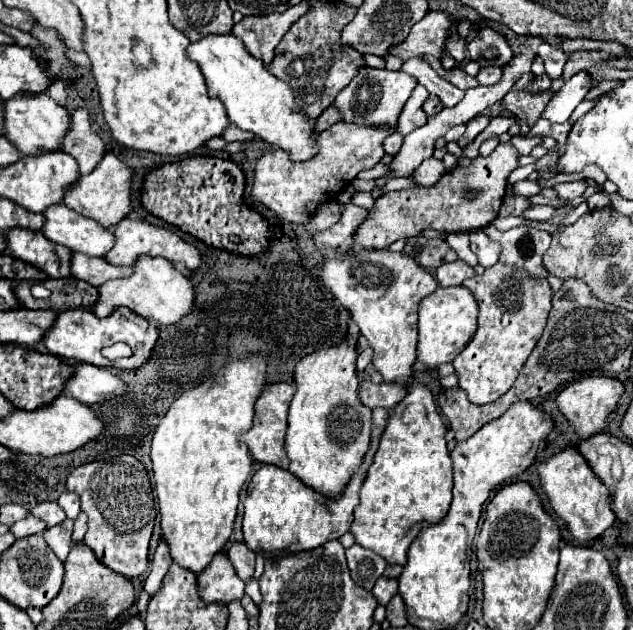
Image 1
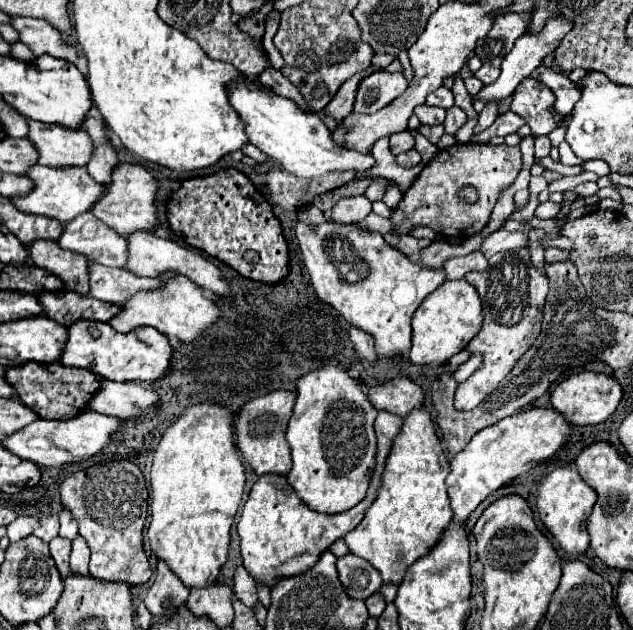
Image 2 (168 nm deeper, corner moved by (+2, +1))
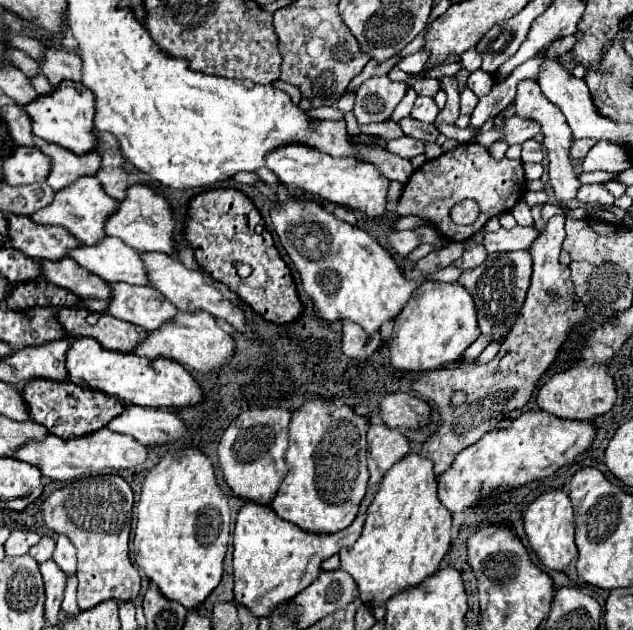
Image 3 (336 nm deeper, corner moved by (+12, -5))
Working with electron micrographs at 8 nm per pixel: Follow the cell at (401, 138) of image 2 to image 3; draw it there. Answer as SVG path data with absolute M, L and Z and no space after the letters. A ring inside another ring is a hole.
M404 136L404 138L398 138L398 140L388 140L386 142L386 150L396 154L396 156L400 156L400 158L408 158L410 160L410 158L414 158L414 156L424 152L424 144Z

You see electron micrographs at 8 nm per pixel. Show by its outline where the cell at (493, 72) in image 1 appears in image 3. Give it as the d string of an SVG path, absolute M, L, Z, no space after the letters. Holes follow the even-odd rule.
M476 70L470 74L468 78L468 88L480 98L480 96L486 96L494 86L494 78L488 74L488 72L482 72L482 70Z

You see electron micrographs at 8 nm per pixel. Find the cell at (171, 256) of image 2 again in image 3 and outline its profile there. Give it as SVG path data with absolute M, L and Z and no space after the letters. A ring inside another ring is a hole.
M142 252L140 258L144 260L144 268L148 272L148 280L150 286L154 286L156 290L160 290L178 310L206 310L210 312L214 318L222 318L226 320L230 326L234 326L238 332L246 332L244 326L244 312L234 306L230 300L226 300L220 290L216 290L214 286L204 284L204 276L200 270L188 270L182 262L178 262L176 258L168 256L168 254L160 254L160 252Z

